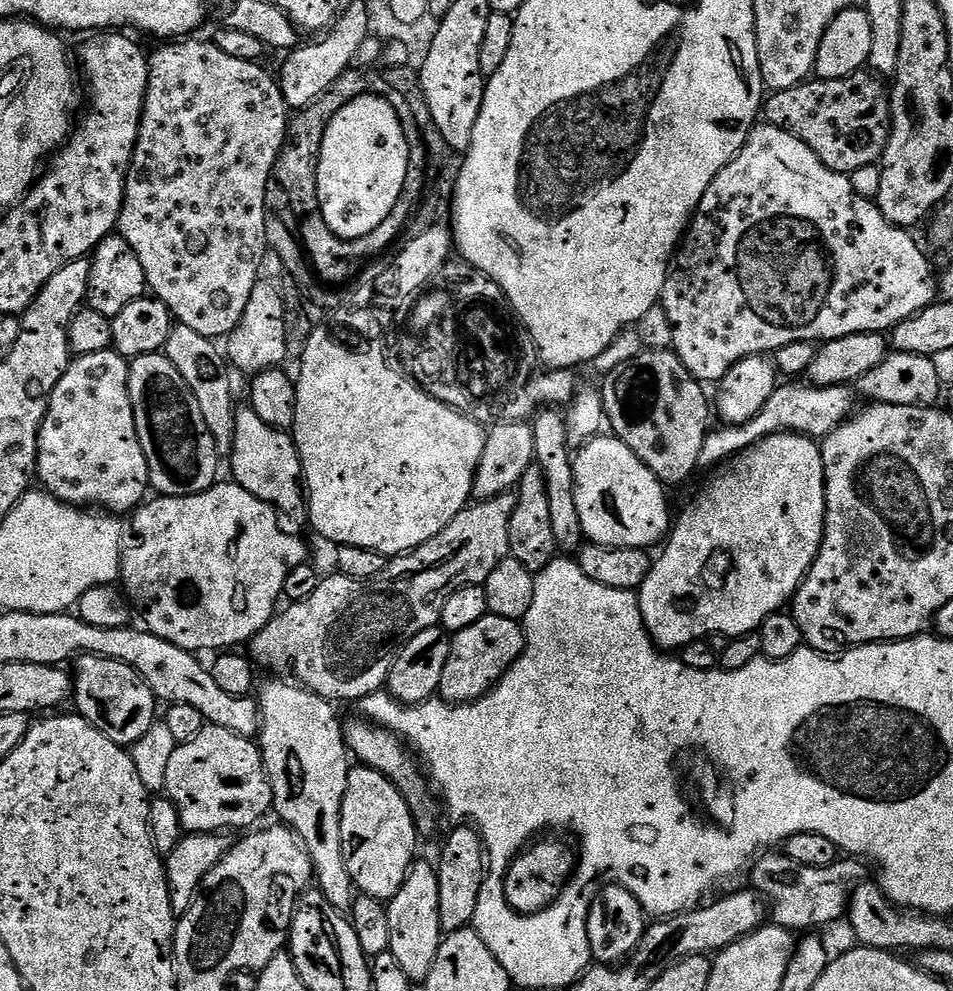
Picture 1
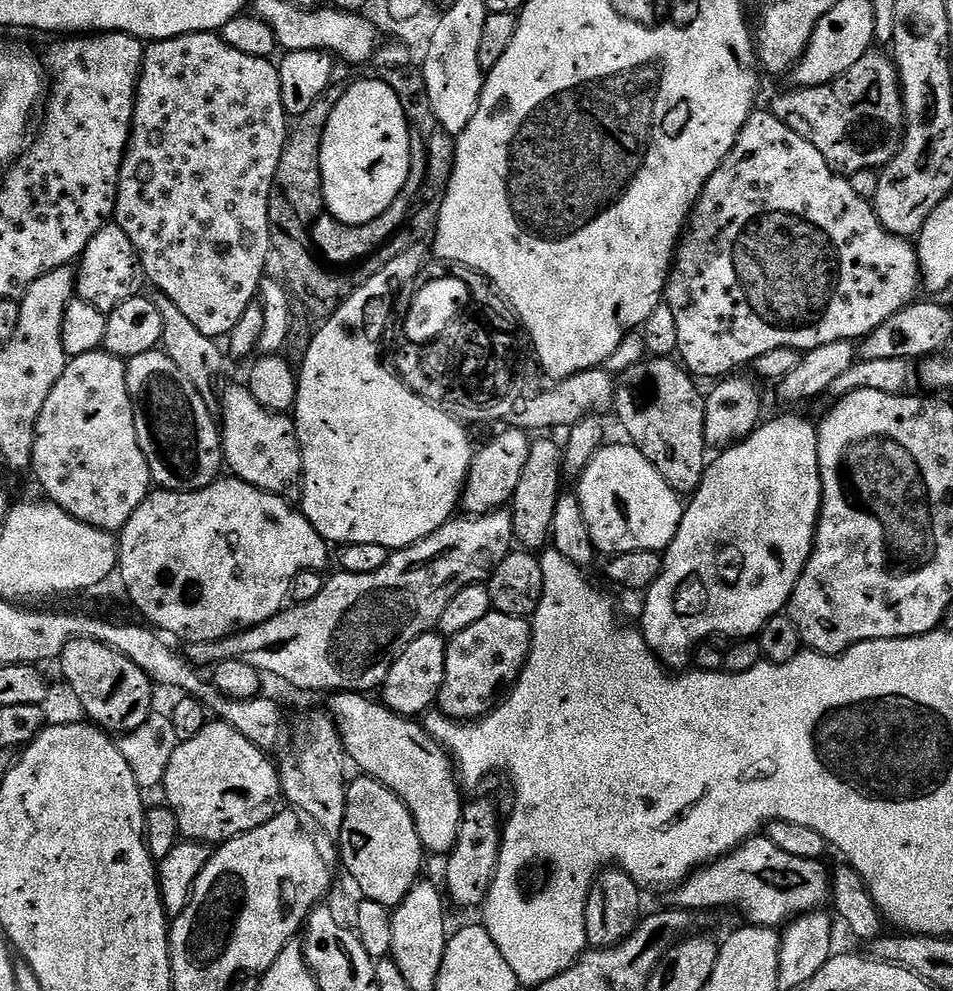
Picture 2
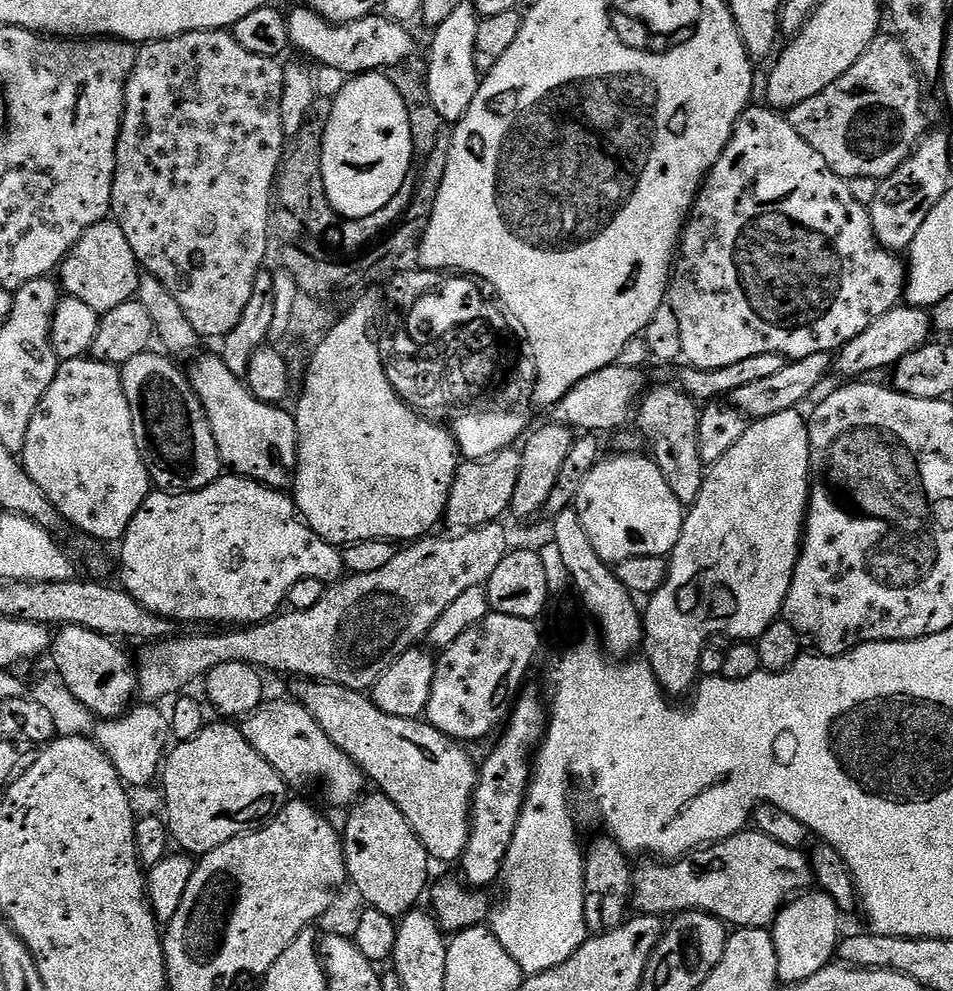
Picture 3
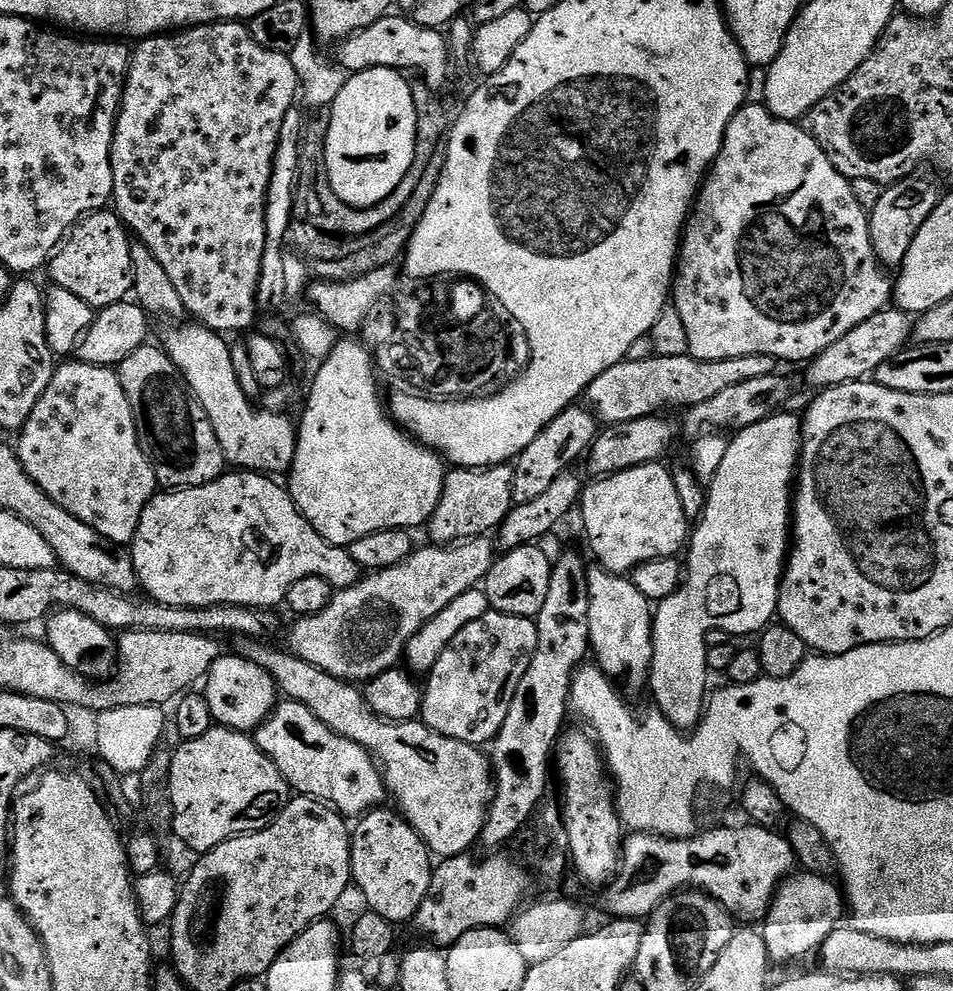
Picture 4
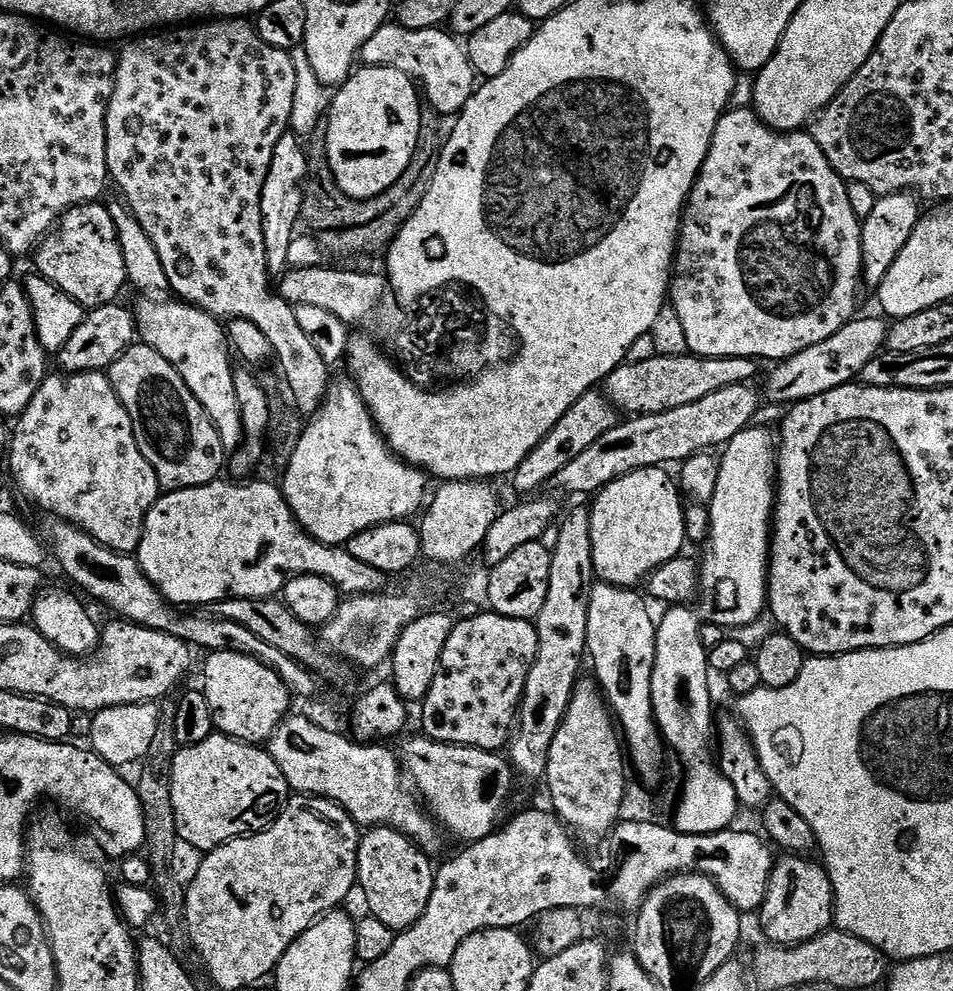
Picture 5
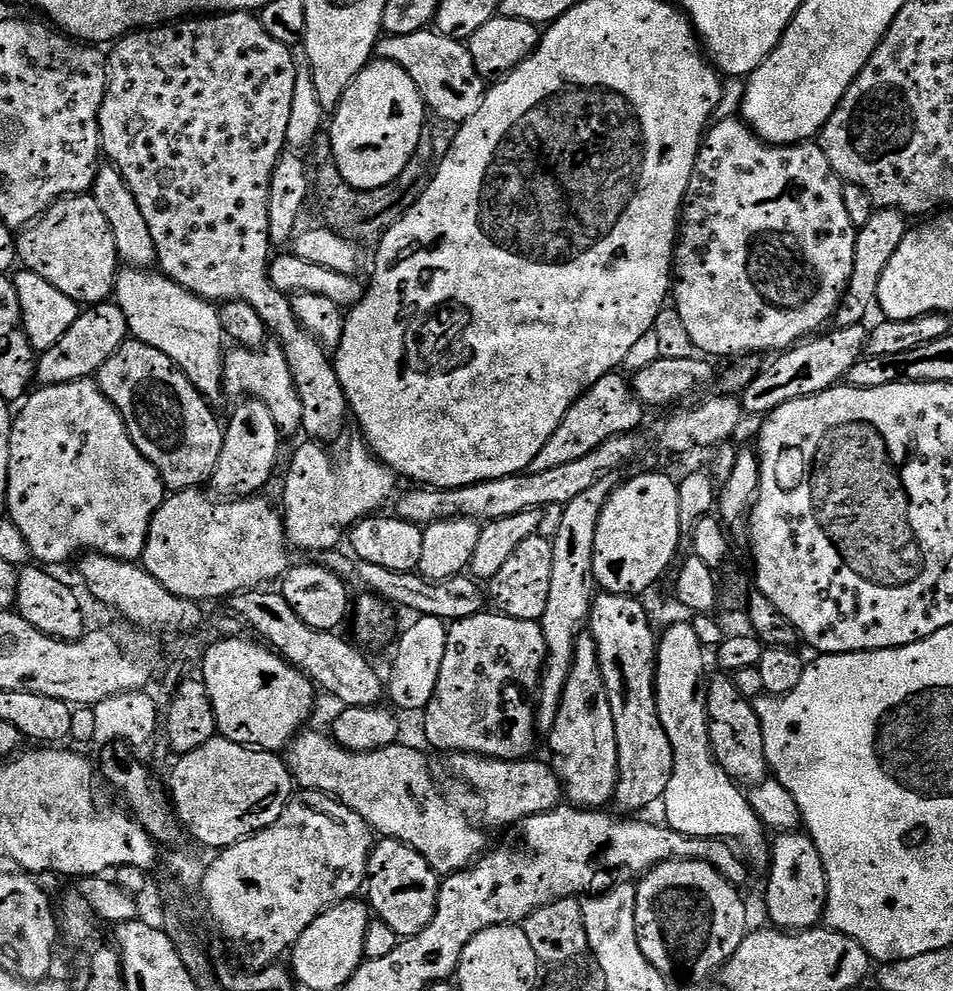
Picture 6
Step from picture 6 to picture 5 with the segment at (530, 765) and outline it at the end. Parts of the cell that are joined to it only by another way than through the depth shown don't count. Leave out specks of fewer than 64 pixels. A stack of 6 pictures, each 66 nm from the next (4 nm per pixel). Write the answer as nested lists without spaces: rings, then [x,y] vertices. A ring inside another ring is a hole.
[[[423,734],[407,736],[405,735],[399,741],[401,744],[400,748],[398,747],[398,759],[407,779],[414,785],[421,801],[431,812],[432,819],[440,825],[441,829],[449,837],[452,835],[456,840],[464,840],[465,845],[484,840],[497,831],[498,825],[501,823],[500,815],[503,814],[504,807],[507,806],[508,799],[512,796],[514,769],[507,759],[500,752],[487,752],[457,744],[443,744]]]

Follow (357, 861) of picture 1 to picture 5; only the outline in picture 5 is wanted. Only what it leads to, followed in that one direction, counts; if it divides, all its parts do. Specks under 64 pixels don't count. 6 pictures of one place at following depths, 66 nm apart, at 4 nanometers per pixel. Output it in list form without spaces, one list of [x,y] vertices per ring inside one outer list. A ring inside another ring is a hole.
[[[369,828],[361,835],[356,867],[359,891],[364,891],[367,911],[376,916],[378,922],[386,922],[395,933],[414,926],[414,922],[422,918],[426,902],[430,902],[436,868],[428,860],[431,860],[429,853],[393,828]]]

